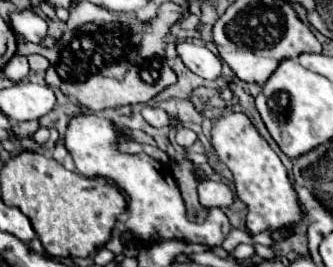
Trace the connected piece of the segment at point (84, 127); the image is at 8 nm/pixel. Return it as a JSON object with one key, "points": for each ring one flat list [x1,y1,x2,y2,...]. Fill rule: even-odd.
{"points":[[94,113,72,115,66,135,64,135,66,149,70,151,80,175,106,177,124,191,126,201,128,201,128,215,130,215,126,221,128,233,132,233,136,239,140,239,144,243,180,239,180,241,190,241,190,243,222,245,222,241,224,241,222,225,226,225,226,235,232,229,230,221,222,213,222,209,210,209,210,215,206,217,204,223,188,221,184,199,172,177,172,171,164,163,152,159,146,153,134,153,134,155,122,153,118,149,118,139,134,141,134,137,126,135,124,131,118,131,112,121,98,117]]}

